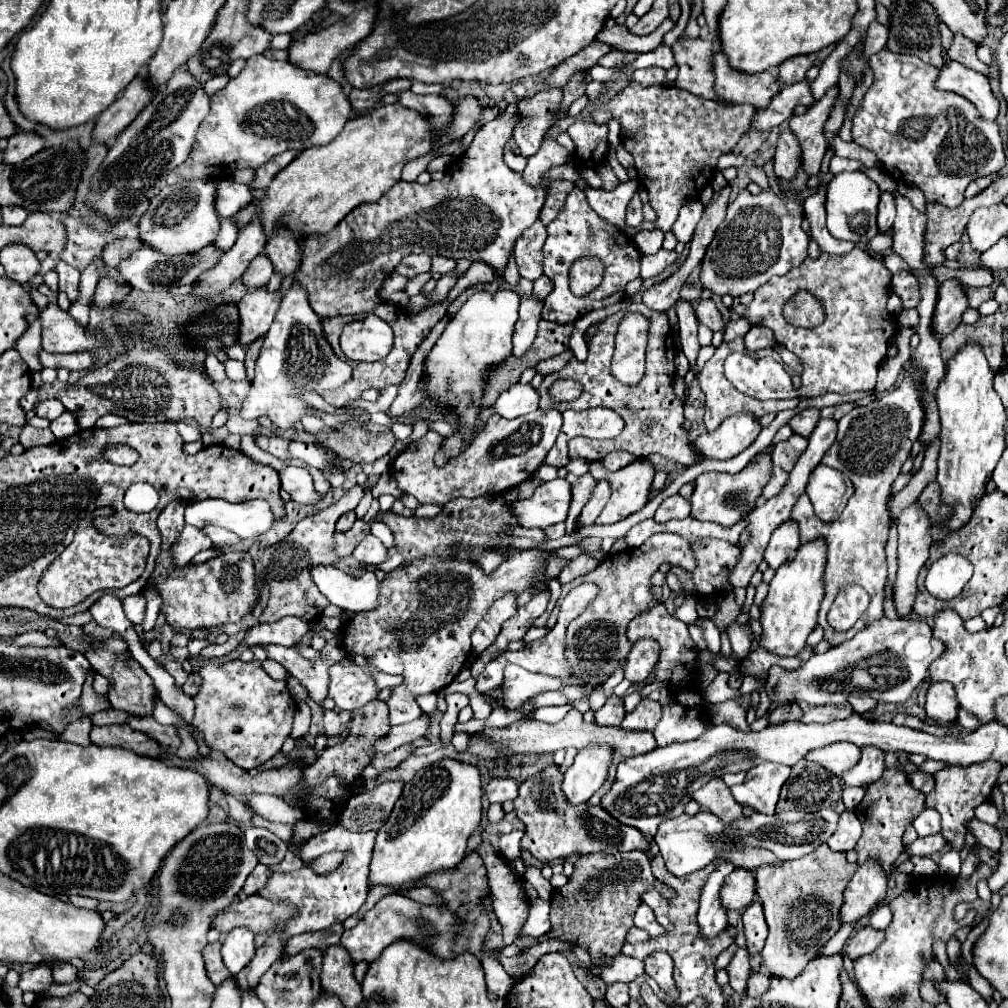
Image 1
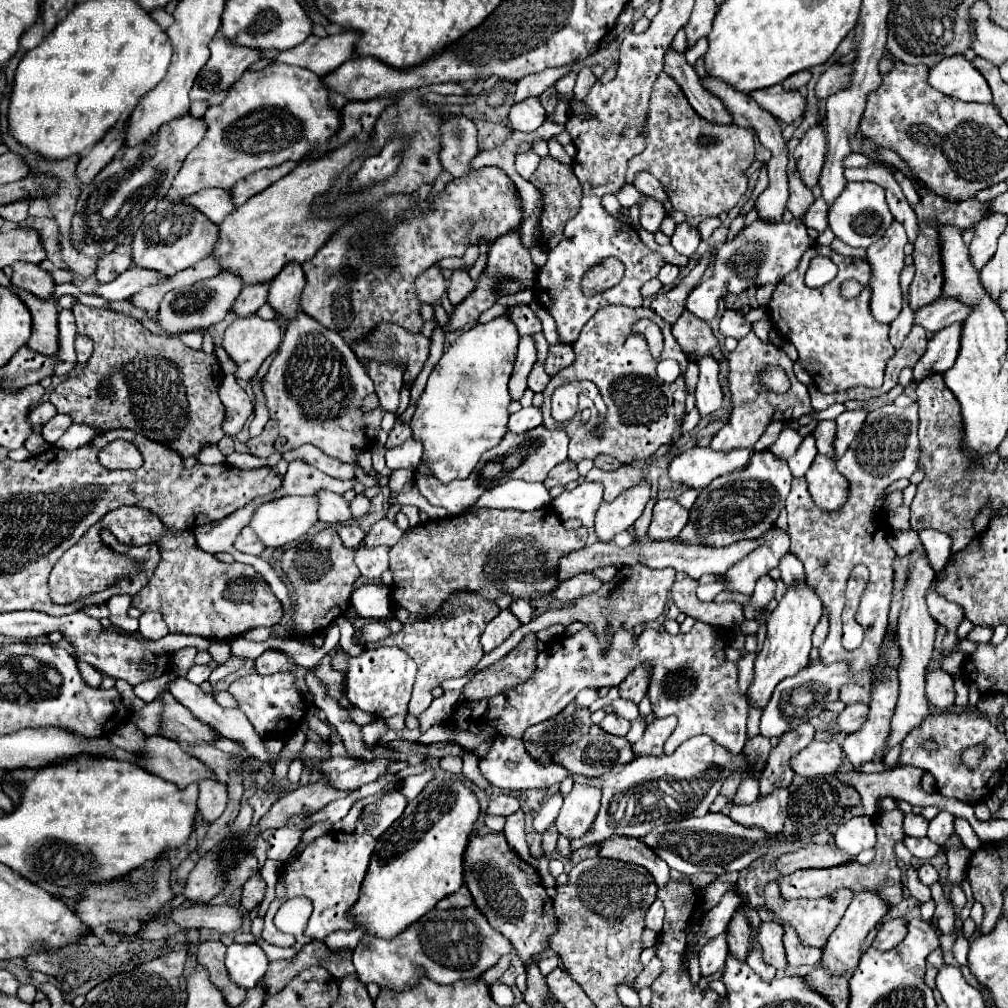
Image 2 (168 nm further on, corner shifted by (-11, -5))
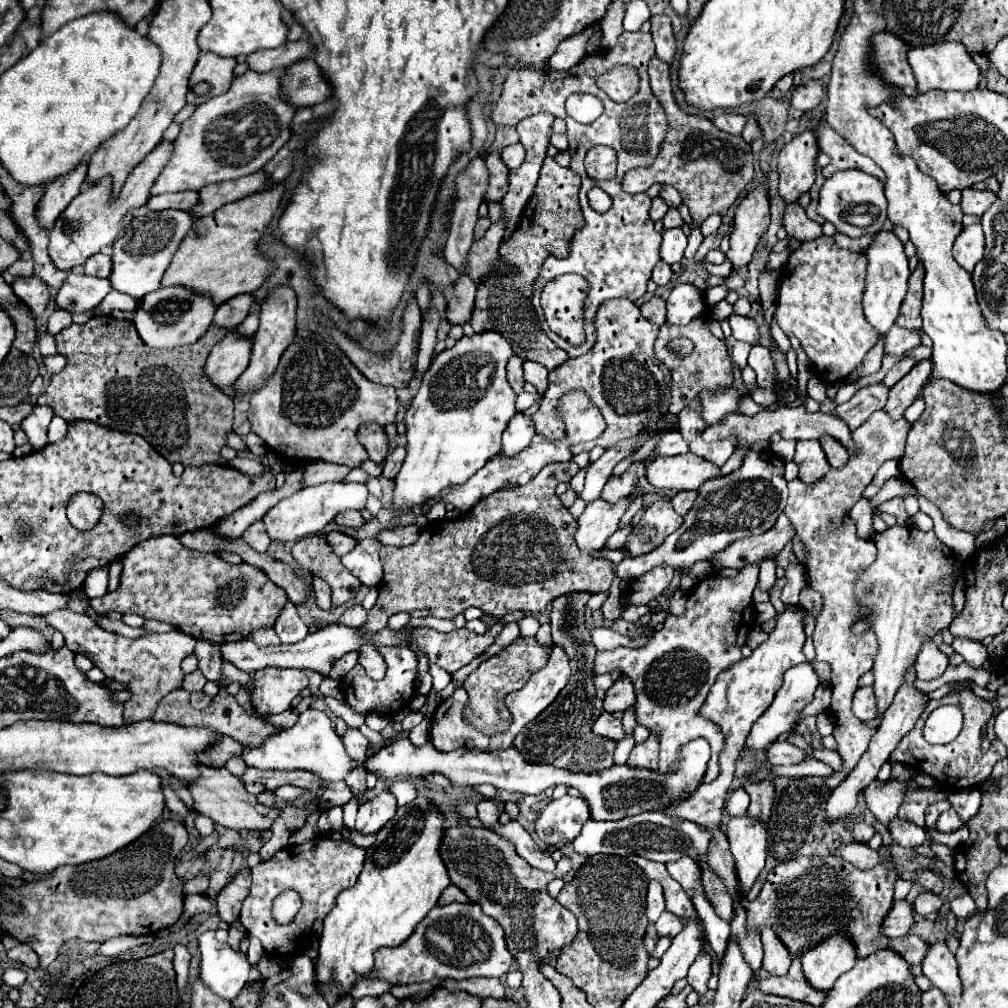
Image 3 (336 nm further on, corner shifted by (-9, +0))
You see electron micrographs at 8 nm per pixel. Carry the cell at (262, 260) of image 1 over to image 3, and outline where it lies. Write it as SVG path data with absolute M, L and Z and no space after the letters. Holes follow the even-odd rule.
M241 294L239 298L229 298L227 302L217 306L213 324L215 326L223 326L227 330L239 326L245 320L245 316L249 314L253 302L255 302L253 294Z

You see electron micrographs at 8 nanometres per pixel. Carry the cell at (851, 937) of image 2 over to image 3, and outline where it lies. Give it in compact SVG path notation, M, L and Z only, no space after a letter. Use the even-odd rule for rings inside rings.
M829 934L819 946L811 946L801 962L805 978L817 990L831 990L837 978L857 964L855 942L845 934Z

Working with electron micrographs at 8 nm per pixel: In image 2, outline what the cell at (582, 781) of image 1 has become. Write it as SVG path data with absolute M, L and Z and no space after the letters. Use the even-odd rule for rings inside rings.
M575 785L573 791L565 797L563 807L555 819L559 835L567 839L583 837L599 811L599 799L601 791L597 791L595 787Z

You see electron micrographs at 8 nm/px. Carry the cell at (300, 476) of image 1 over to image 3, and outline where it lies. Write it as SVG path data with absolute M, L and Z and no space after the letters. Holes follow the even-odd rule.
M347 510L345 514L337 514L335 516L335 524L339 524L339 526L351 526L351 528L359 528L359 526L363 526L363 516L361 516L361 512L359 510Z

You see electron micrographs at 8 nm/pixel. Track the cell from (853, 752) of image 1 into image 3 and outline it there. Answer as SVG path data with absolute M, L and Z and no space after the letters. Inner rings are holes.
M775 742L769 750L767 750L767 760L771 764L801 764L805 760L809 760L809 752L801 750L789 742Z

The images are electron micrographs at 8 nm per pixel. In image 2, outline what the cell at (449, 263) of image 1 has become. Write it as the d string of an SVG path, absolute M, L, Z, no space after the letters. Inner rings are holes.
M453 271L451 283L449 283L449 301L451 305L459 305L467 295L471 295L477 287L477 281L469 277L467 271Z

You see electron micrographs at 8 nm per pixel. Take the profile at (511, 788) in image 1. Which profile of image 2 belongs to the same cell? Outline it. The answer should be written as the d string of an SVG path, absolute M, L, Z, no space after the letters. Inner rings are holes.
M511 795L495 797L487 807L487 815L503 815L503 817L507 817L507 815L511 815L515 811L519 811L519 801L515 797L511 797Z

